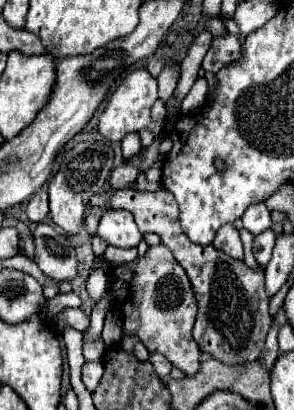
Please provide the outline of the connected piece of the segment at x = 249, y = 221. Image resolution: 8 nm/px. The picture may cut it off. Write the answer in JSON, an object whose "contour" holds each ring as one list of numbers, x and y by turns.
{"contour":[[253,203,247,207,247,211,241,217,243,227,249,229,253,235,259,235,261,231,271,227,271,217,269,217,269,209,265,207,265,203]]}

